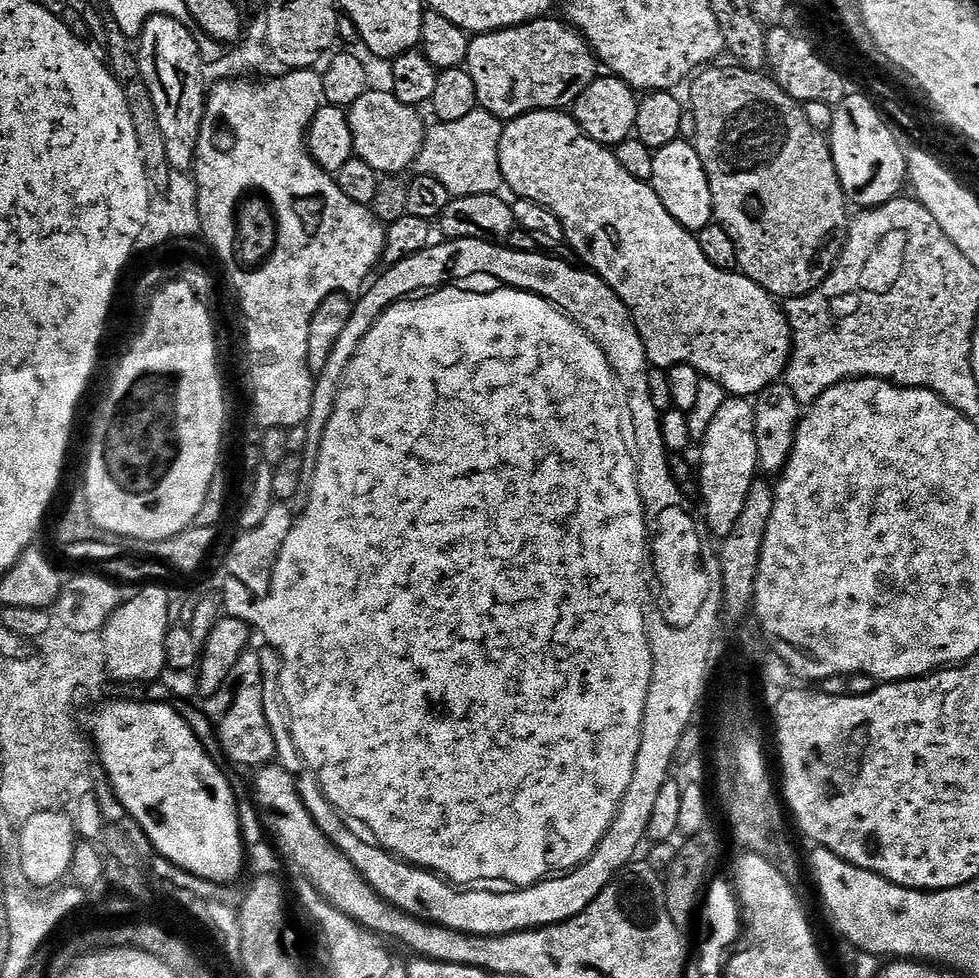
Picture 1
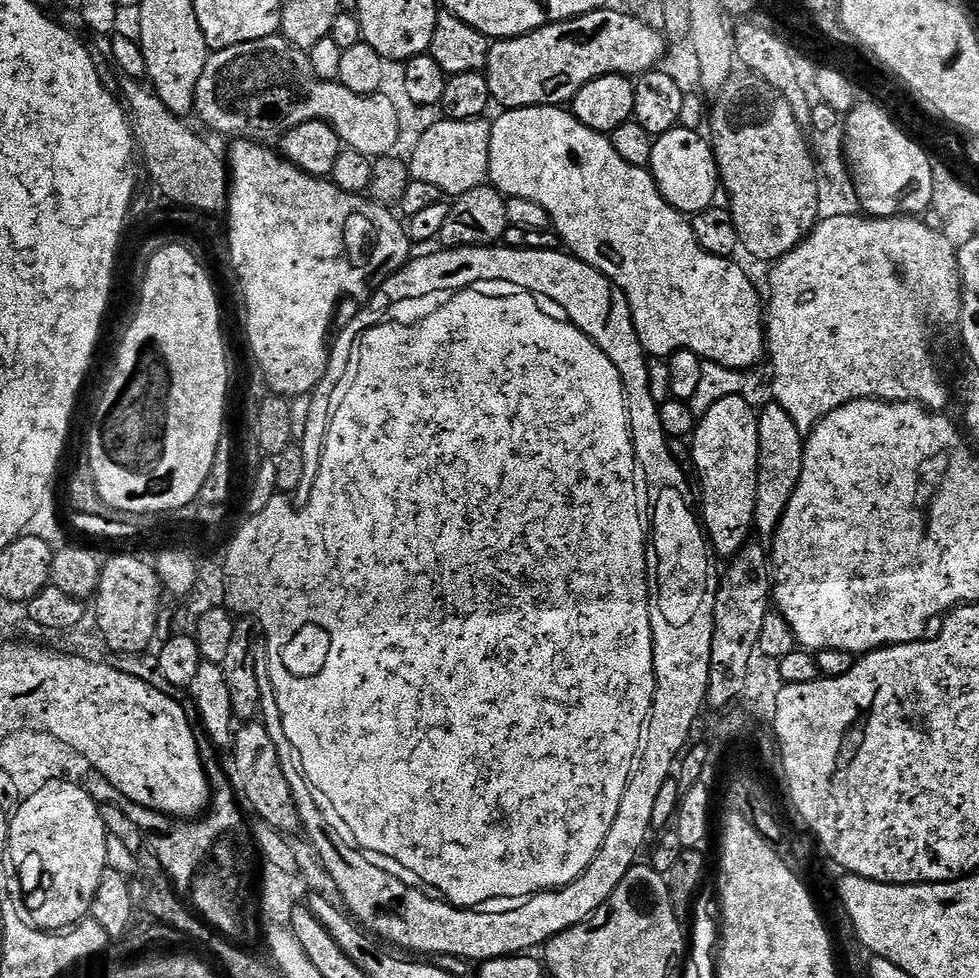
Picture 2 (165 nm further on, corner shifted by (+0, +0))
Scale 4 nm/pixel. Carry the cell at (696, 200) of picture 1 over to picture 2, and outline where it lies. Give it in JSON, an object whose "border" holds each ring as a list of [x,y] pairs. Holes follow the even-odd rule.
{"border":[[[679,126],[663,132],[652,141],[652,163],[650,171],[656,179],[656,184],[663,194],[664,200],[681,214],[695,214],[713,207],[717,203],[716,188],[718,192],[718,169],[716,167],[716,155],[712,152],[712,145],[707,139],[700,137],[699,131]]]}

